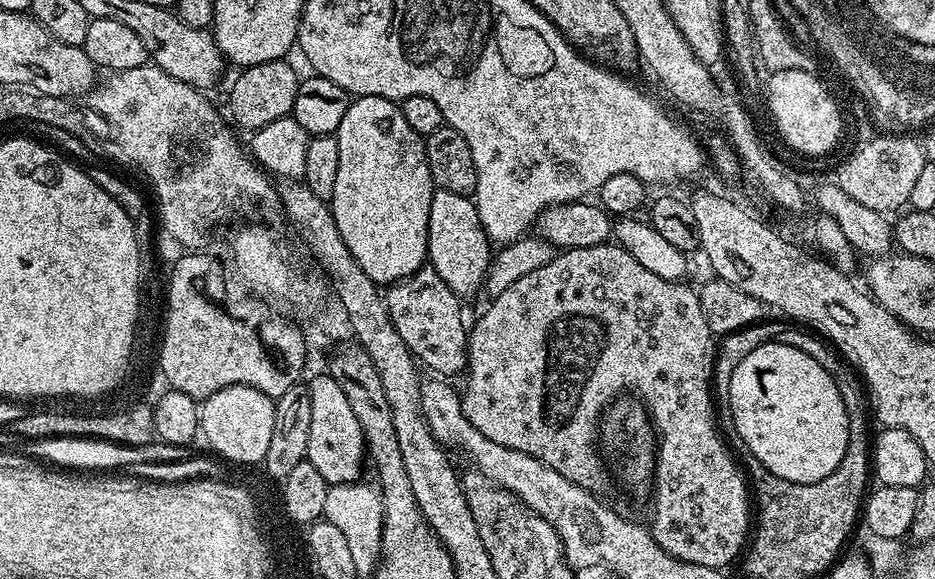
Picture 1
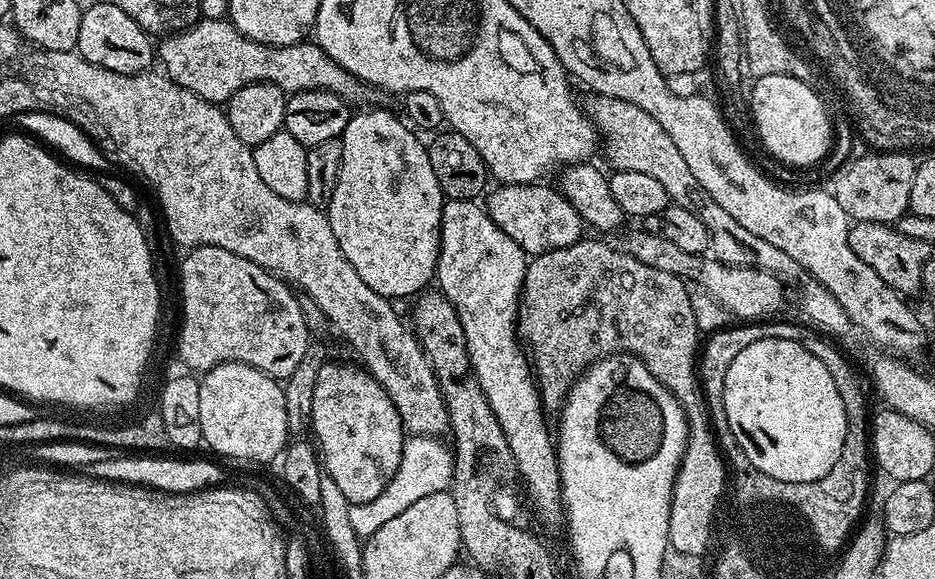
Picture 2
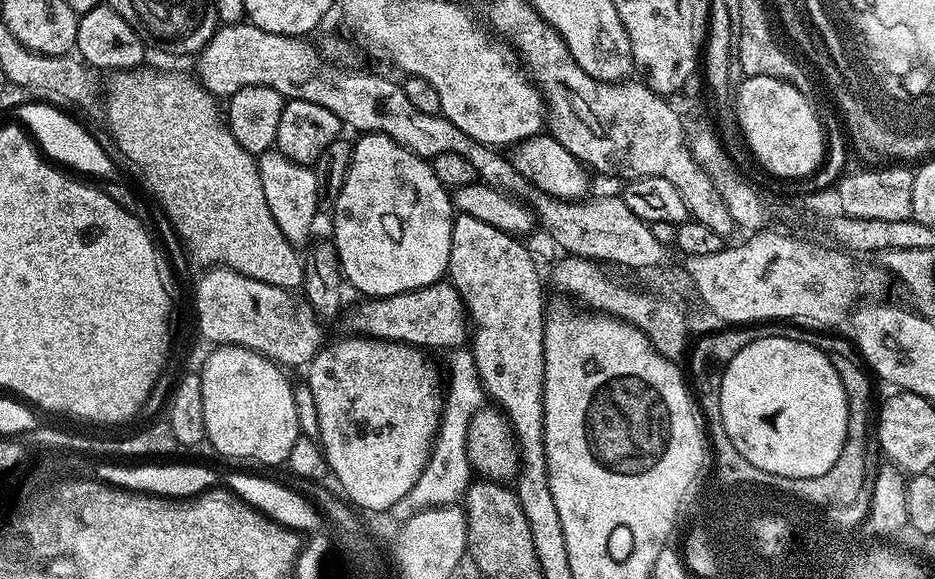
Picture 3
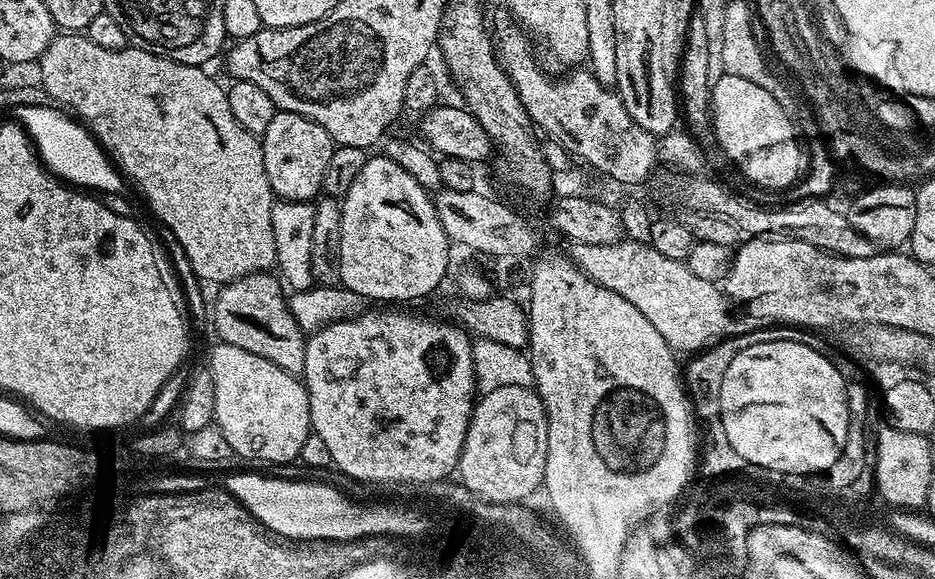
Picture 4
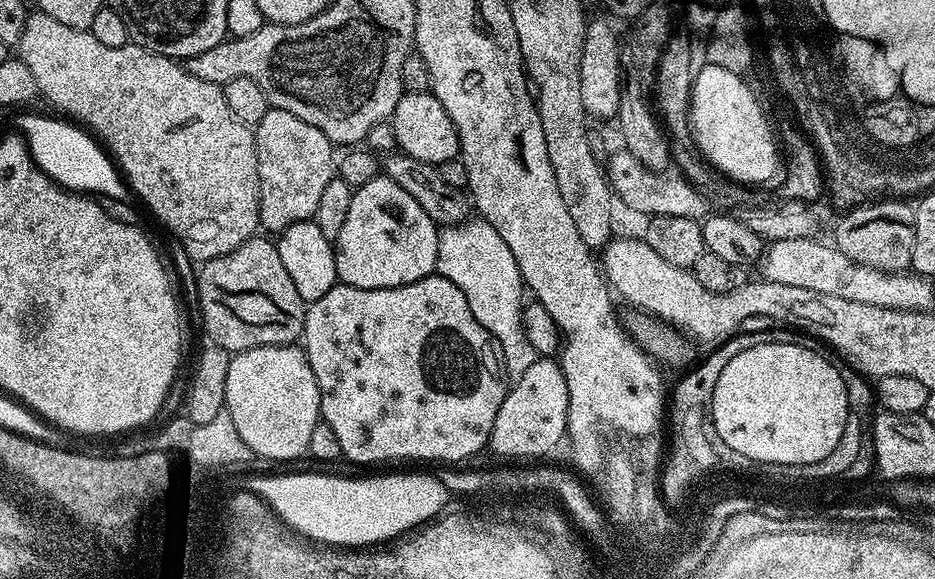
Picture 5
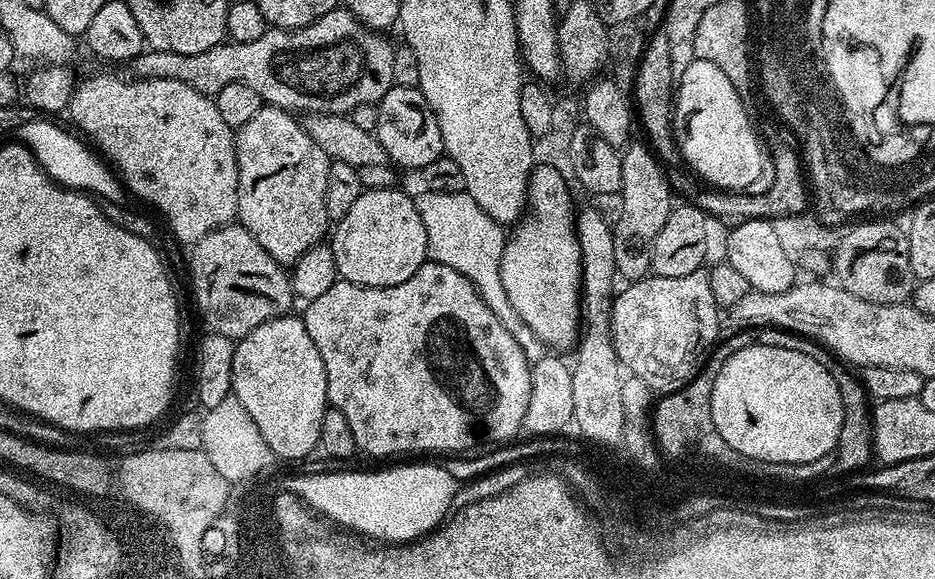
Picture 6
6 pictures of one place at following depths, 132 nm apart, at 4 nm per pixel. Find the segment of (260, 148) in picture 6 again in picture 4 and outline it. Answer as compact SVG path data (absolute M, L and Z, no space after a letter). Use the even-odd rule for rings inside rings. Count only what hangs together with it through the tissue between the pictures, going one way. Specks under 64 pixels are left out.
M277 111L270 118L262 137L264 169L273 197L282 200L307 200L321 195L326 166L334 147L330 134L310 118L293 112Z

